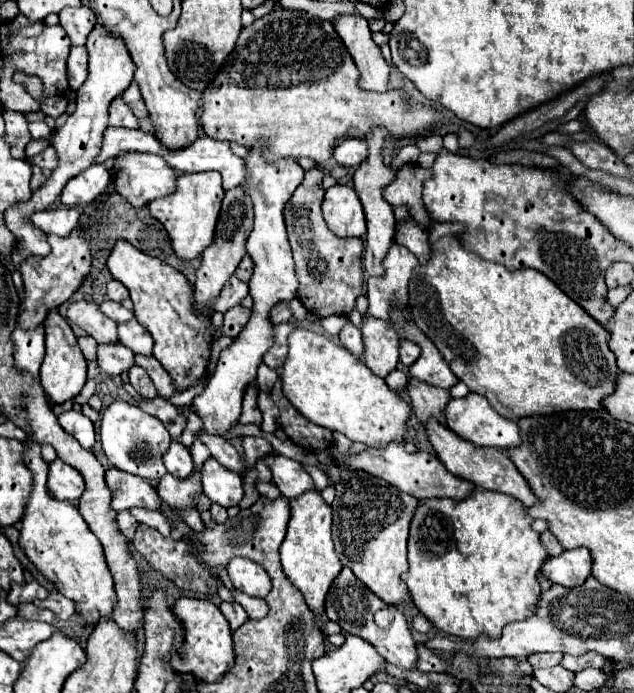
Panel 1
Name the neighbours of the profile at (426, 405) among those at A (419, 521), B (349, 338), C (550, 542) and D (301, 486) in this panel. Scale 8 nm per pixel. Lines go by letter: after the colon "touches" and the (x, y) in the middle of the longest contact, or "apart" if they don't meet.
A: apart
B: apart
C: apart
D: apart

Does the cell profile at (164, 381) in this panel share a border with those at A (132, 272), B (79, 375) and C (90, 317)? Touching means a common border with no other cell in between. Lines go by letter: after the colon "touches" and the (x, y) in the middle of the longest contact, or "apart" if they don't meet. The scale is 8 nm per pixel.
A: touches (165, 370)
B: apart
C: apart

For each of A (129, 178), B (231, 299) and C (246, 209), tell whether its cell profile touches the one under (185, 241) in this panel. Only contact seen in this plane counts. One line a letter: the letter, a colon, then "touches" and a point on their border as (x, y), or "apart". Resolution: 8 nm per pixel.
A: touches (167, 195)
B: apart
C: touches (215, 225)

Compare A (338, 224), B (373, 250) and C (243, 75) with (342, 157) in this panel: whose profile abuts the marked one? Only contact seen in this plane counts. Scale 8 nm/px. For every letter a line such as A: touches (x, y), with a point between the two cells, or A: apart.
A: apart
B: touches (366, 156)
C: touches (343, 139)

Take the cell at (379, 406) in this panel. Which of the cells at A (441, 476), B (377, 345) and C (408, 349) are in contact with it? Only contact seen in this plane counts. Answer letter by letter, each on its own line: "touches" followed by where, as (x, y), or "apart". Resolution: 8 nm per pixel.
A: touches (385, 446)
B: touches (370, 370)
C: apart

